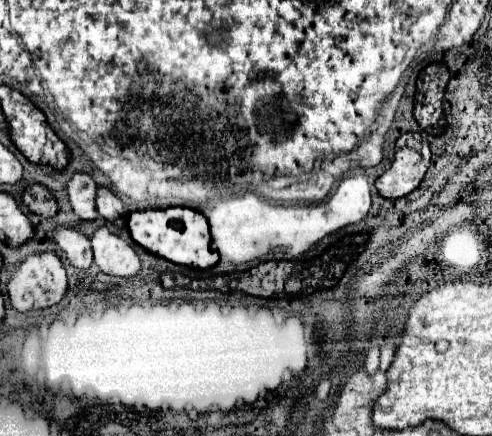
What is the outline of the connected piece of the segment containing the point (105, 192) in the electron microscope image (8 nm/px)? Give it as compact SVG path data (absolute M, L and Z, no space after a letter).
M104 187L98 189L96 207L98 207L100 217L104 217L106 221L112 221L114 225L124 225L128 219L128 211L124 203L110 189L104 189Z

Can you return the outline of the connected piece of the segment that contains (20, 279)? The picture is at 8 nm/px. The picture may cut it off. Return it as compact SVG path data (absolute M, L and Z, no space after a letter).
M40 253L40 255L30 255L20 263L8 283L8 293L10 293L10 303L16 311L34 311L34 309L46 309L52 305L58 305L62 297L68 291L68 279L66 279L66 269L62 267L60 259L54 253Z

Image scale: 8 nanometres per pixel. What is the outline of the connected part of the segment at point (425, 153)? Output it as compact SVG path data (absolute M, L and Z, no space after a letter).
M402 133L396 141L392 167L376 179L376 189L386 199L400 199L412 193L430 165L430 147L418 133Z

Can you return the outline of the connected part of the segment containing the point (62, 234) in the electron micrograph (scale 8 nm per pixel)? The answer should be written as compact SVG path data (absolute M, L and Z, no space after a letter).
M60 227L54 235L58 247L66 253L68 261L78 267L78 269L88 269L94 261L92 257L92 245L90 245L90 239L86 235L82 235L80 231L76 229L70 229L70 227Z

